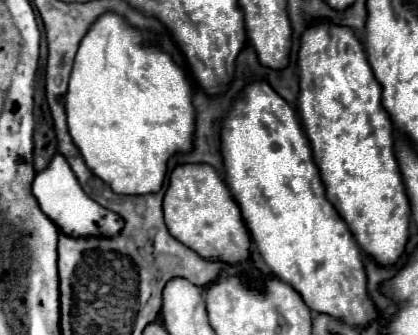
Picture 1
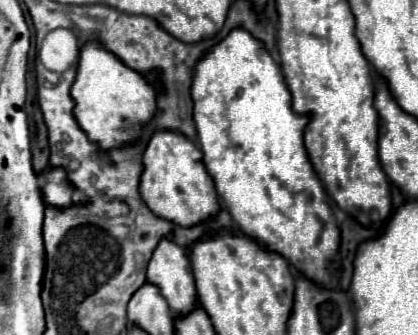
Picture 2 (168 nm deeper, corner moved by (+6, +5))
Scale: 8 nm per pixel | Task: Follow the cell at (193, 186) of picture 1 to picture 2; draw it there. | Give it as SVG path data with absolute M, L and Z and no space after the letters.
M155 132L143 154L145 172L141 176L141 198L163 220L191 228L221 212L213 178L207 174L201 150L179 132Z

